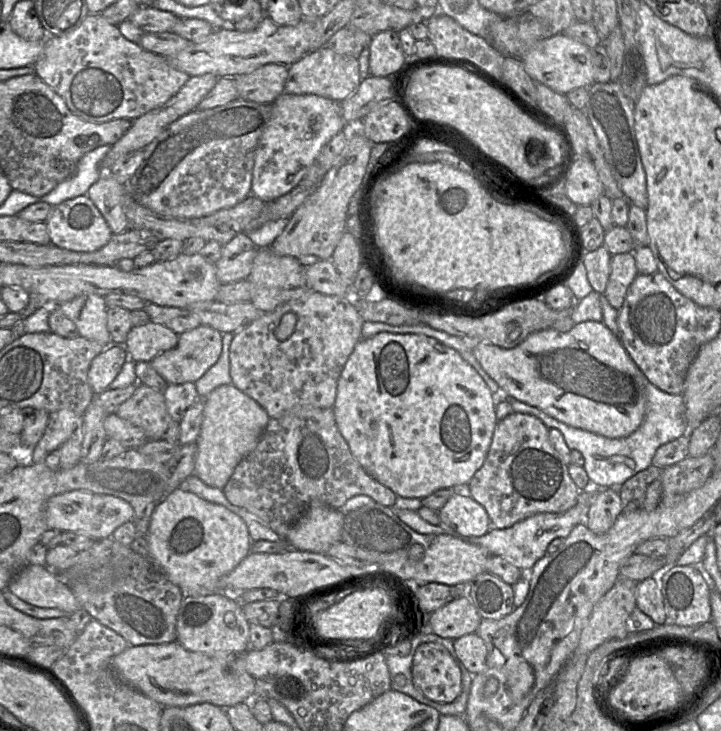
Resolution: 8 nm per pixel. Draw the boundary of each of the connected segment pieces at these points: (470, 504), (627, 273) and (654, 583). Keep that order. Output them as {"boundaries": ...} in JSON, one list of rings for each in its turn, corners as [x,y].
{"boundaries":[[[[468,493],[452,495],[438,514],[441,525],[461,538],[480,537],[492,528],[484,507]]],[[[633,253],[612,255],[610,261],[611,272],[604,296],[610,305],[619,310],[626,296],[626,292],[638,275]]],[[[654,574],[652,577],[637,583],[636,606],[657,625],[669,623],[658,574]]]]}

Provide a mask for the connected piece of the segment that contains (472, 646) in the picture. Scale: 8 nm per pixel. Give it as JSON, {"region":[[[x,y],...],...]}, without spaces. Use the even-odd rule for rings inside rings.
{"region":[[[476,632],[454,640],[453,644],[458,659],[471,674],[476,675],[485,670],[488,651]]]}

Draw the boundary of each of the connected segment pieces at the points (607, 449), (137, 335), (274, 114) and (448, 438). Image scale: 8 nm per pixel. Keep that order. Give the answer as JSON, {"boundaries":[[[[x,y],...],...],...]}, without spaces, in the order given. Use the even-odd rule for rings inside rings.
{"boundaries":[[[[646,380],[646,410],[643,422],[629,436],[607,438],[583,429],[569,426],[547,415],[536,407],[510,397],[514,412],[530,414],[540,419],[547,428],[559,430],[570,450],[579,451],[584,458],[585,469],[591,485],[598,488],[617,488],[629,478],[652,465],[656,450],[663,444],[675,440],[689,432],[685,419],[685,404],[682,394],[669,394]]],[[[149,321],[131,328],[124,348],[134,362],[151,362],[161,353],[174,349],[178,341],[177,333],[162,324]]],[[[284,92],[271,106],[270,119],[255,148],[251,185],[251,195],[264,202],[276,200],[294,189],[305,176],[324,145],[341,132],[346,124],[342,117],[340,102],[317,95],[296,95]]],[[[380,332],[370,338],[361,339],[349,356],[339,377],[333,411],[338,430],[357,462],[375,480],[391,489],[397,497],[404,498],[423,499],[440,489],[468,485],[486,459],[497,424],[492,392],[477,371],[456,350],[423,334]]]]}

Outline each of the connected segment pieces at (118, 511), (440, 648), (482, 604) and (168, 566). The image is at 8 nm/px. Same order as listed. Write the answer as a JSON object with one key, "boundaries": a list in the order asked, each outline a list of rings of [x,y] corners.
{"boundaries":[[[[73,490],[48,499],[45,508],[48,528],[61,531],[73,531],[84,534],[94,540],[112,537],[120,525],[131,521],[134,508],[122,498],[93,493],[89,490]]],[[[421,644],[412,662],[416,688],[428,699],[439,703],[453,702],[462,690],[462,675],[448,650],[441,644]]],[[[488,572],[471,582],[468,598],[482,619],[500,620],[514,610],[512,586]]],[[[179,487],[156,506],[146,535],[148,557],[186,596],[218,592],[218,581],[251,552],[253,541],[241,517]]]]}

